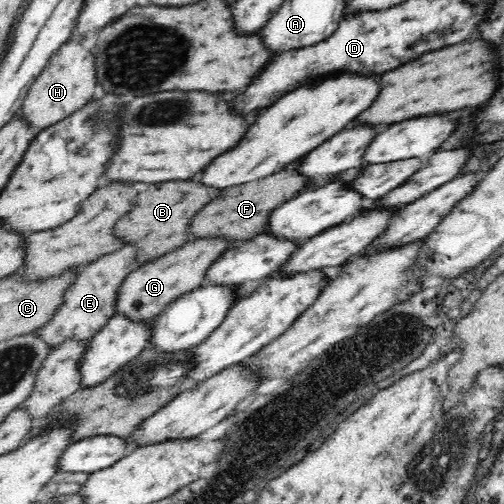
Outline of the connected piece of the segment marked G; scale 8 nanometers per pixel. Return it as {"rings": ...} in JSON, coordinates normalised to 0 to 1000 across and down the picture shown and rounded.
{"rings":[[[448,474],[377,476],[357,492],[274,528],[250,548],[230,579],[226,625],[242,625],[274,641],[306,635],[343,595],[397,569],[409,546],[409,532],[460,488],[452,488]]]}

